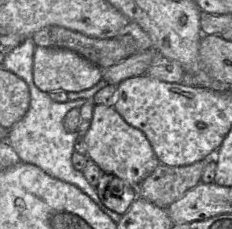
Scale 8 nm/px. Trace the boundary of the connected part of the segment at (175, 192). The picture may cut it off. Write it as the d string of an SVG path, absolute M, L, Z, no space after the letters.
M201 160L187 166L168 166L160 163L155 170L145 177L138 186L134 186L137 195L154 205L166 209L170 204L184 196L184 194L199 184L208 160Z

